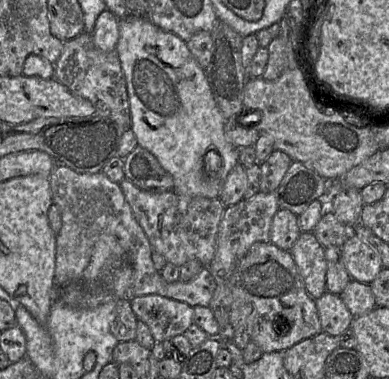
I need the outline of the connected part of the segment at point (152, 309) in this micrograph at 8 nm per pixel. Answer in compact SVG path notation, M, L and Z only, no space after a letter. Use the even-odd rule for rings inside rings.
M158 294L136 296L130 305L137 319L149 327L155 342L183 335L193 323L191 306Z

